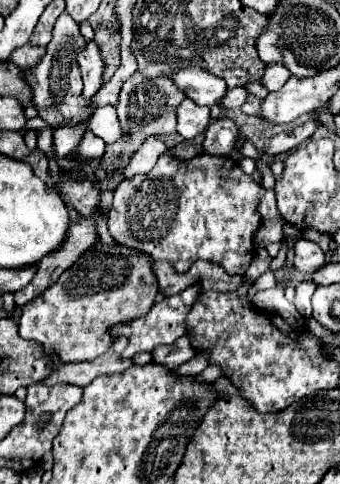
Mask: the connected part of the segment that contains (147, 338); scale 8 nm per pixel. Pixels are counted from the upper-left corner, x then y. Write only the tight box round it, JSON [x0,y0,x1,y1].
[108,285,200,359]

